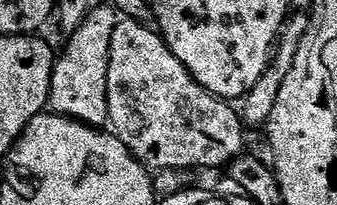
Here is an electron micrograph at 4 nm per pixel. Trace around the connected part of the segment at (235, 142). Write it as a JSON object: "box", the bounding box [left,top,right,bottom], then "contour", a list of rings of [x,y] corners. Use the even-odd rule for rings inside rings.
{"box":[108,18,245,172],"contour":[[[124,18],[119,21],[121,24],[116,29],[111,29],[108,36],[108,119],[111,131],[116,139],[122,141],[131,152],[132,157],[143,164],[145,169],[156,172],[176,172],[179,168],[221,168],[234,157],[245,151],[244,148],[244,128],[240,125],[240,116],[235,112],[233,105],[229,101],[221,100],[218,96],[213,96],[200,83],[193,78],[182,66],[182,62],[168,49],[168,44],[159,31],[147,28],[139,19]]]}

